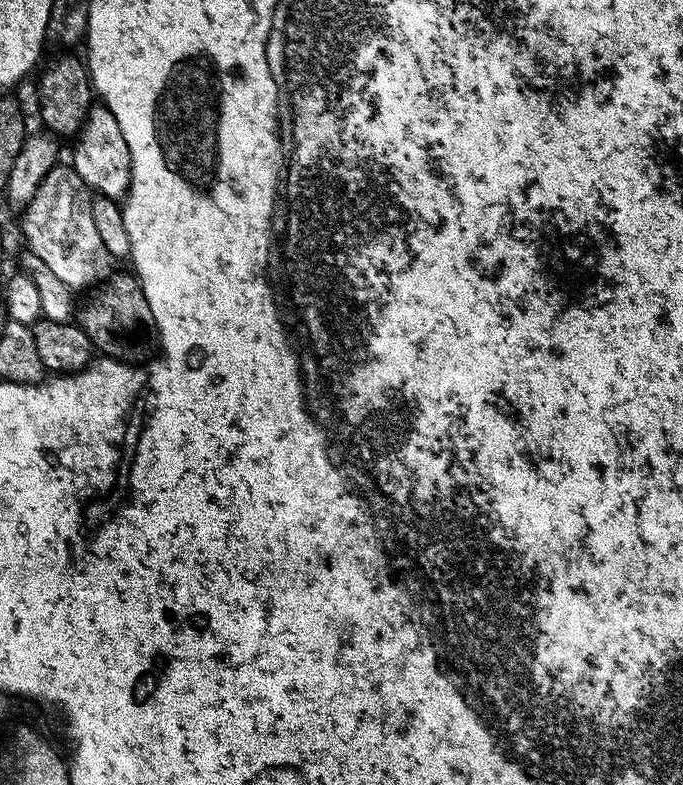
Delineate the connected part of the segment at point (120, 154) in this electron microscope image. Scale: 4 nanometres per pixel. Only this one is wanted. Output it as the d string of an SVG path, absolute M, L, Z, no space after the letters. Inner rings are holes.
M93 103L84 119L84 125L75 137L76 149L72 152L70 166L86 182L86 186L98 196L105 196L117 202L128 195L132 163L130 162L130 146L126 146L126 138L122 138L122 126L118 126L118 118L103 103Z

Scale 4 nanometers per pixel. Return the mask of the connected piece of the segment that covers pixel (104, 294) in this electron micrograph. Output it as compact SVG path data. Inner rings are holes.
M113 271L112 275L95 289L92 295L96 296L90 297L84 305L79 305L78 323L90 338L97 353L140 366L151 361L157 351L158 336L154 331L156 323L140 281L135 275L125 272Z

